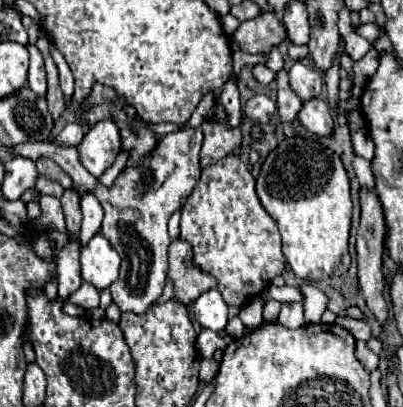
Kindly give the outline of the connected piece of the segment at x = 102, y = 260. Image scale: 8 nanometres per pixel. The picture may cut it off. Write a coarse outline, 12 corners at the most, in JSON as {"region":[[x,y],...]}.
{"region":[[93,236],[81,250],[81,276],[103,290],[119,278],[121,258]]}

